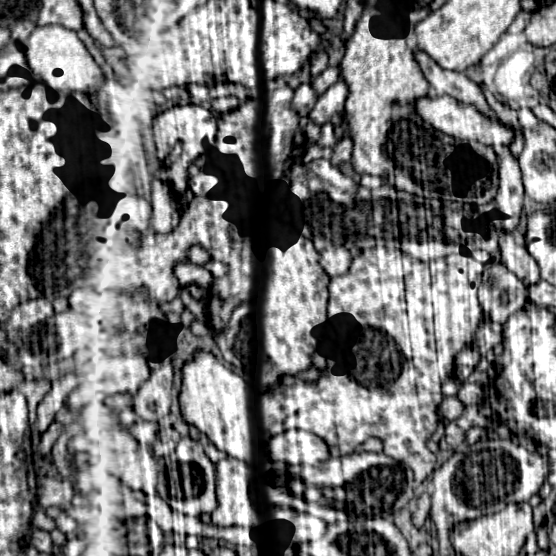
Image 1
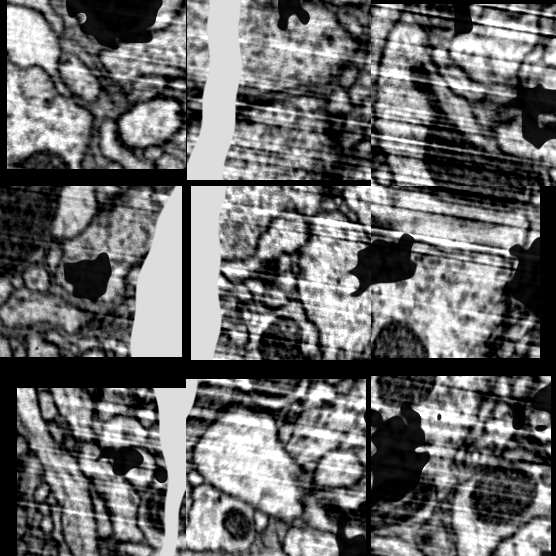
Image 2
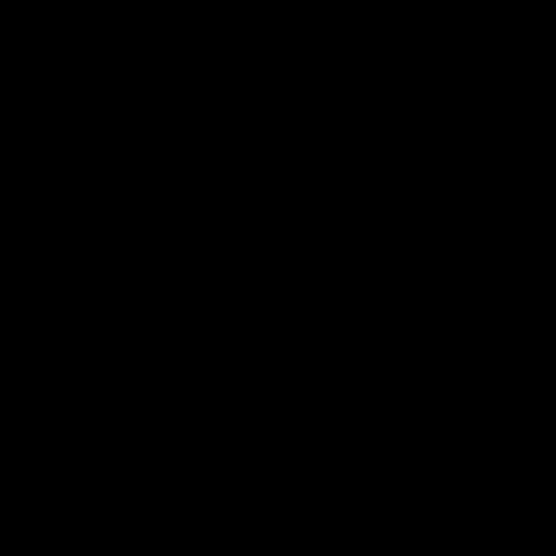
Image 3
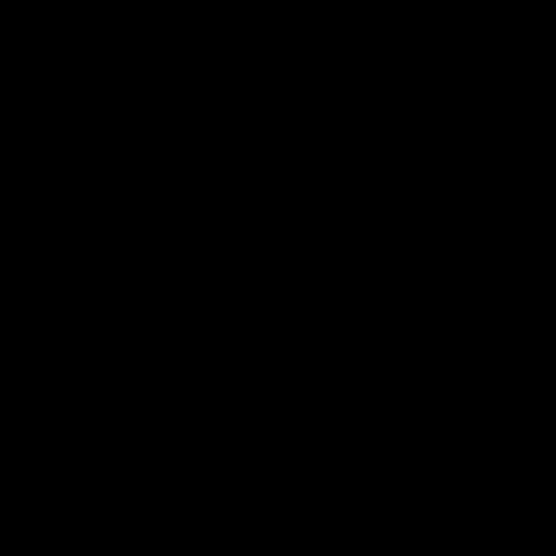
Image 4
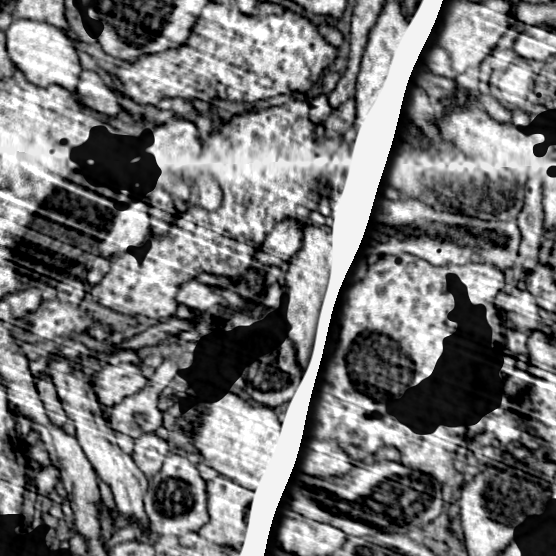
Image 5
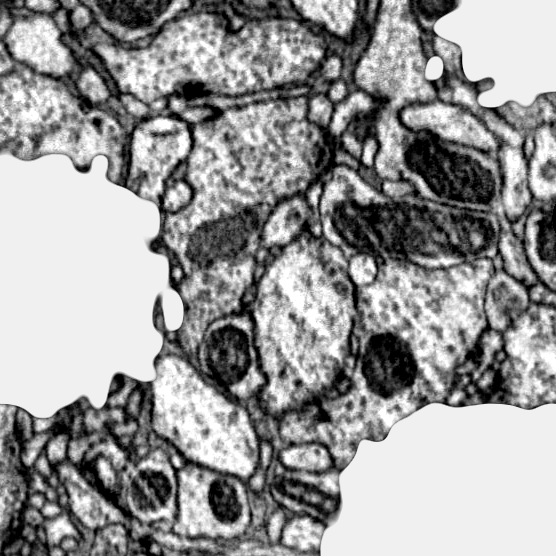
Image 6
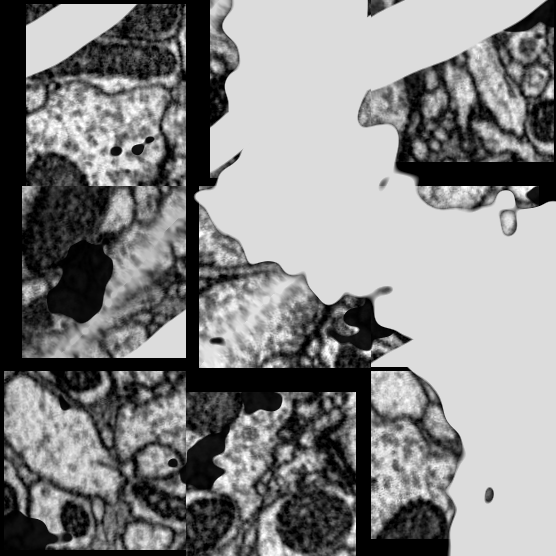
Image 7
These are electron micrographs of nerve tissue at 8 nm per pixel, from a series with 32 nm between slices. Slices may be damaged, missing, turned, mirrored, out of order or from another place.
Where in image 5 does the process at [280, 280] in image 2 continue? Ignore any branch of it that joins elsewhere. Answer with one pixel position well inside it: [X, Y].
[274, 294]

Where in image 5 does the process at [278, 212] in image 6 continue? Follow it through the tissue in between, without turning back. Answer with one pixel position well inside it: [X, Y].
[287, 238]

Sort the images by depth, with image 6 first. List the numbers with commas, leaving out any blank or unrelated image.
6, 1, 7, 5, 2

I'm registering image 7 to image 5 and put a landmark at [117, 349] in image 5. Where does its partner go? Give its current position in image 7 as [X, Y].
[132, 309]

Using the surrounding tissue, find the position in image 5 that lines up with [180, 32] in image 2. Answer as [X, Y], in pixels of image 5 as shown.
[196, 53]

